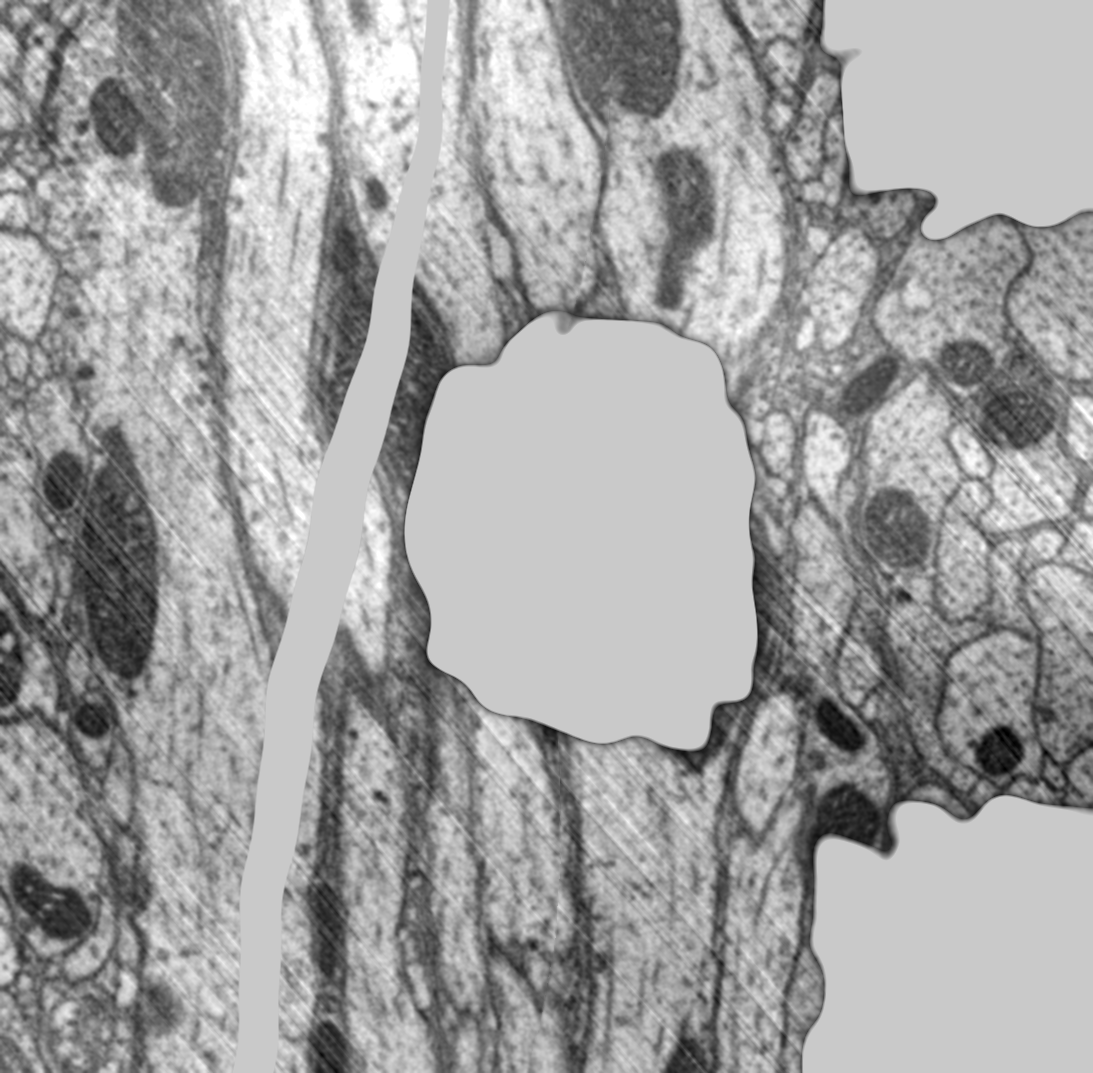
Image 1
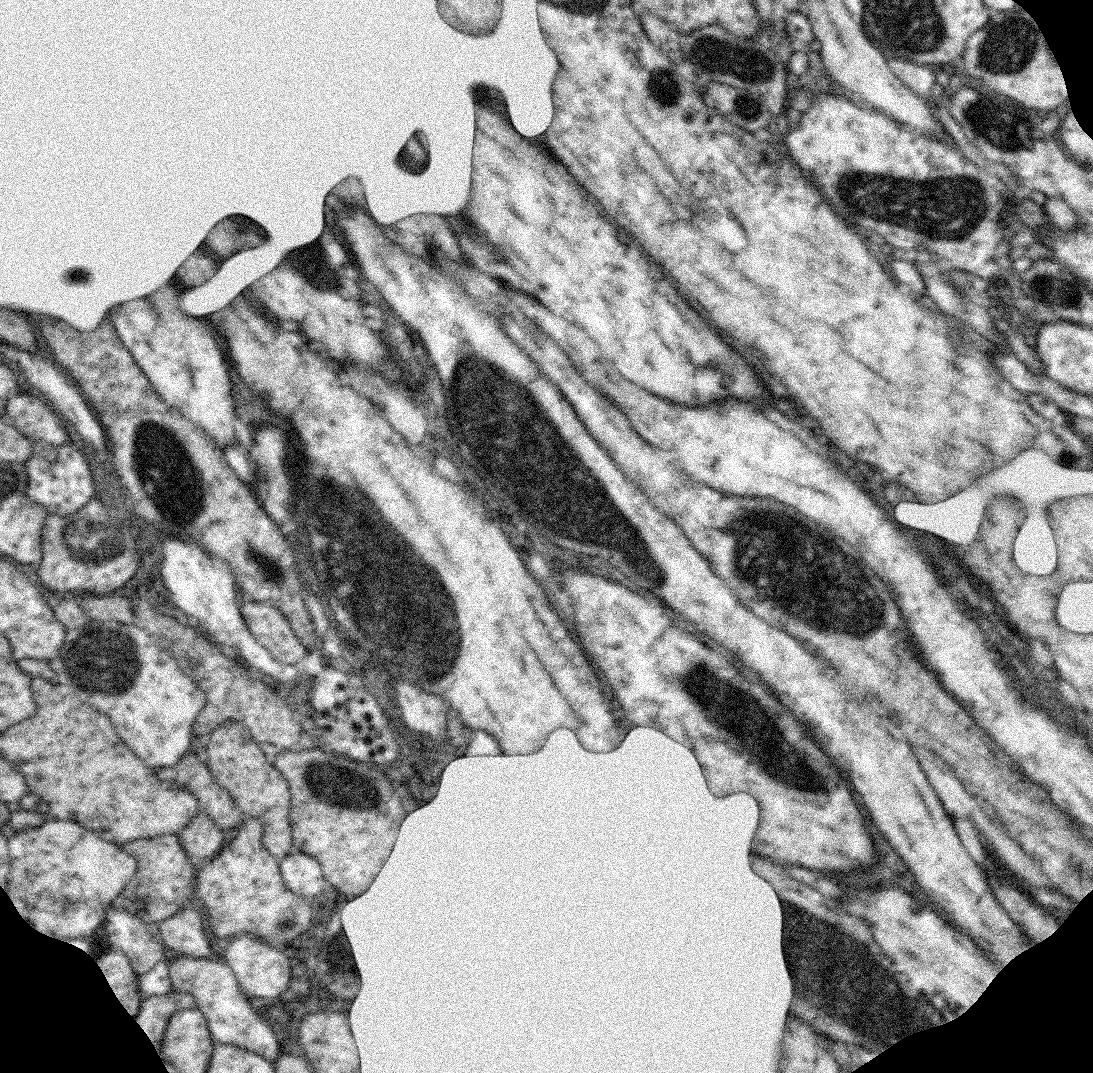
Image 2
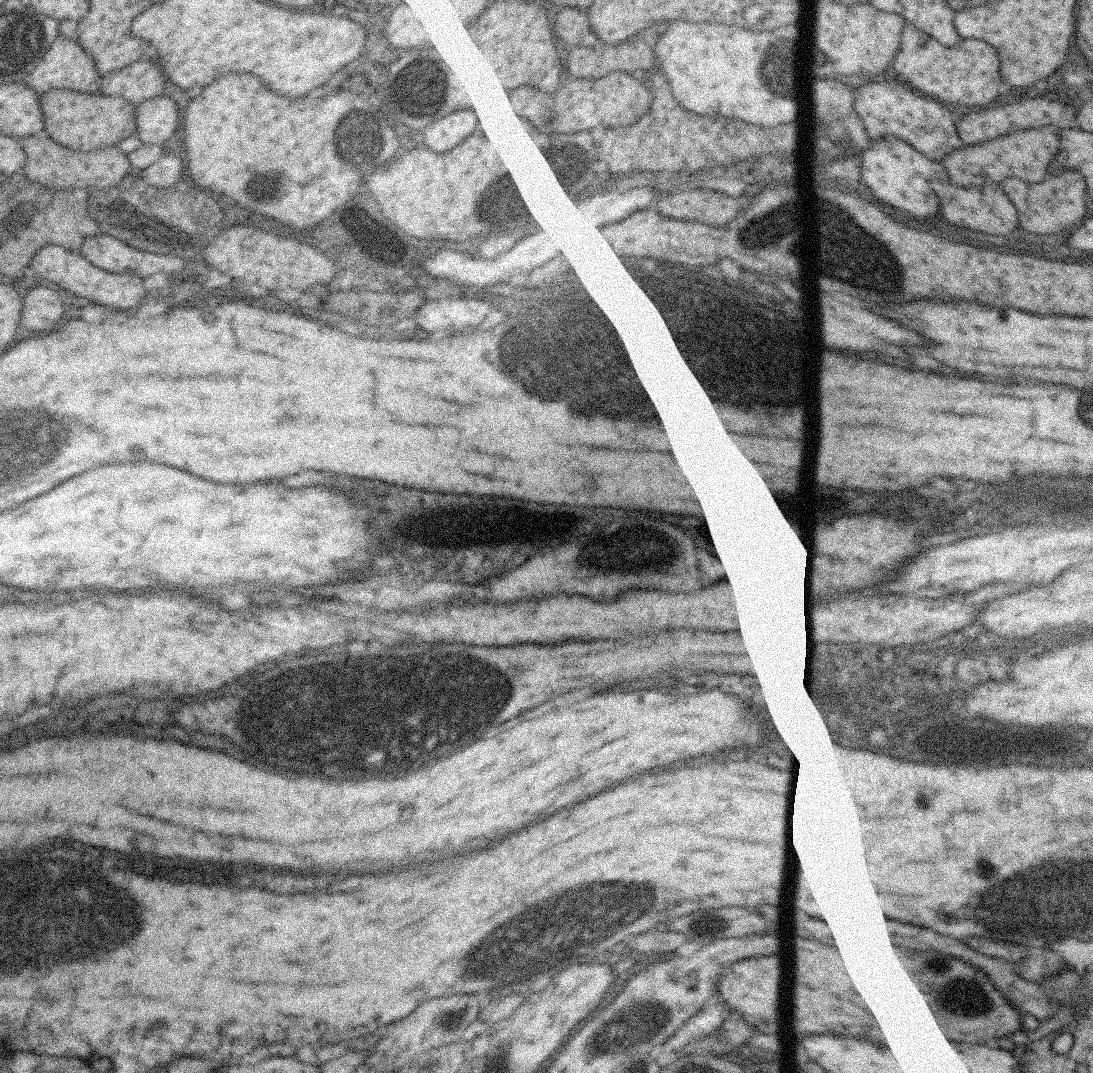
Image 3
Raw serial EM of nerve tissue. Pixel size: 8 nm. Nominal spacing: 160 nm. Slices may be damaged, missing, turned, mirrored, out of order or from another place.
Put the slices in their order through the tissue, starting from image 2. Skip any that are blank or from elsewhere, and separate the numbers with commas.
2, 3, 1

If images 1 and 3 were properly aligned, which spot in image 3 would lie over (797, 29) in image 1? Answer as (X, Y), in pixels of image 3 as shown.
(4, 291)

